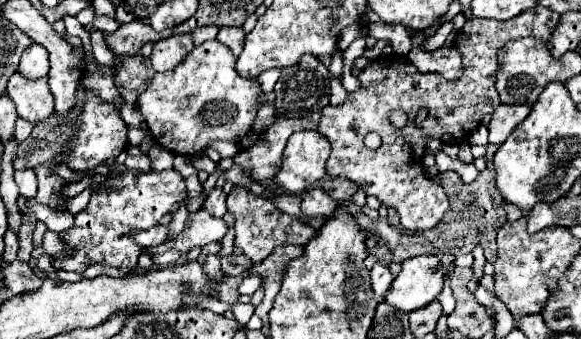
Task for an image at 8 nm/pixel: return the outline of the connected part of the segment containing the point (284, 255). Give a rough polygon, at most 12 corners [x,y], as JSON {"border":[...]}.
{"border":[[277,246],[245,276],[263,280],[265,296],[255,314],[269,322],[279,292],[281,266],[301,254],[299,246]]}

